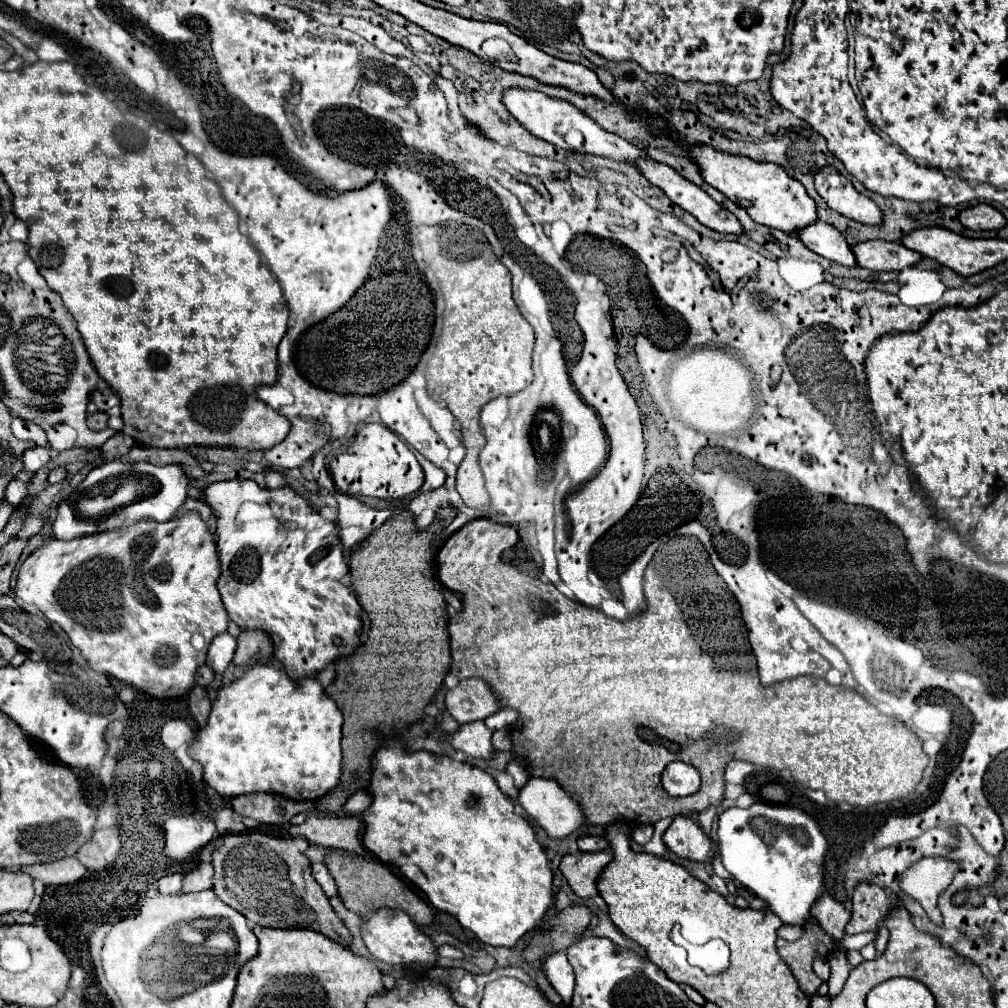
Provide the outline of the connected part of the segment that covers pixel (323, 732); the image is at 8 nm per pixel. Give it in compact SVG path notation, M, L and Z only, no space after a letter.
M270 664L250 666L238 680L218 688L212 712L188 748L188 756L202 764L204 780L222 798L234 798L250 792L276 792L290 800L316 800L328 794L342 774L342 712L326 696L316 676L294 680L284 668Z

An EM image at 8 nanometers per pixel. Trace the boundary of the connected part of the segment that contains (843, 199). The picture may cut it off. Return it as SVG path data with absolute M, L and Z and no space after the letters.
M820 168L814 174L814 184L816 192L832 210L860 224L880 224L882 210L868 196L854 190L852 182L846 176L842 176L836 168Z

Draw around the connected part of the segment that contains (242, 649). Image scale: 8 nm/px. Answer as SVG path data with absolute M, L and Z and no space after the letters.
M242 630L236 642L238 646L232 660L236 666L248 666L256 660L266 660L272 654L274 646L270 636L262 630Z

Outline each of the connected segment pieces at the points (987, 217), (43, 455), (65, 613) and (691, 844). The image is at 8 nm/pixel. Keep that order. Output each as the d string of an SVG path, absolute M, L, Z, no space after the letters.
M990 204L968 206L958 214L958 220L970 230L1000 230L1006 218Z
M30 448L28 452L24 452L24 468L30 470L30 472L36 472L38 468L42 468L44 464L48 464L48 460L52 460L58 452L52 450L52 448Z
M186 512L184 516L172 518L172 520L162 522L162 524L156 524L152 520L144 520L144 522L128 526L128 528L106 530L106 532L98 532L96 536L84 536L80 540L70 540L70 542L52 540L48 546L40 546L22 564L22 568L18 572L16 586L14 586L14 596L26 608L34 608L34 610L42 612L48 620L56 622L68 634L70 642L80 650L80 654L88 660L92 670L96 670L100 674L116 676L118 680L124 680L124 682L144 690L146 694L150 694L154 698L176 698L176 696L184 696L186 692L192 690L196 668L206 662L206 652L208 652L212 638L226 632L226 628L228 628L228 614L224 612L224 604L222 604L220 592L216 588L218 574L220 574L220 562L218 562L216 542L212 538L212 534L208 532L208 528L202 522L198 512Z
M676 816L664 832L662 840L666 848L680 858L694 862L712 862L716 856L716 844L688 816Z

